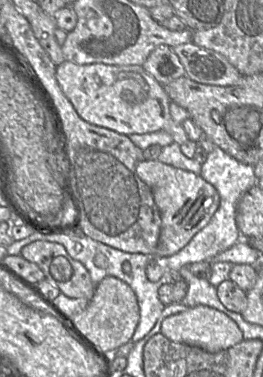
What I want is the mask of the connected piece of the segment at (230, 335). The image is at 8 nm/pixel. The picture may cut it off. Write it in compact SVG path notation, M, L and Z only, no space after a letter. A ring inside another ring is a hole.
M198 305L186 311L167 317L161 325L160 332L173 342L202 348L210 353L231 348L244 340L237 323L225 313L214 308Z

